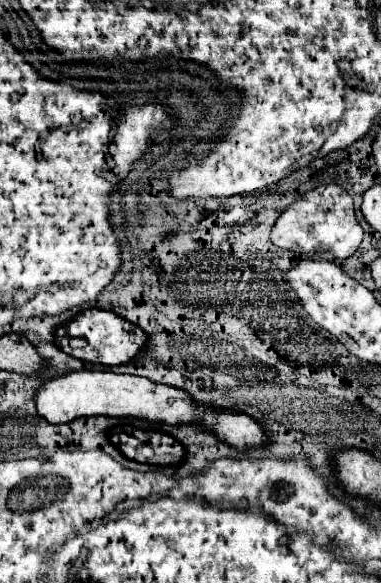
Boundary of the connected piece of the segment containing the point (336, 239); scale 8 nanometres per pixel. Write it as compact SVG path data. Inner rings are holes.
M321 185L305 193L299 201L289 205L275 221L271 239L277 247L289 249L295 255L305 255L309 251L329 251L335 259L351 257L363 239L363 229L355 219L353 199L339 185Z

